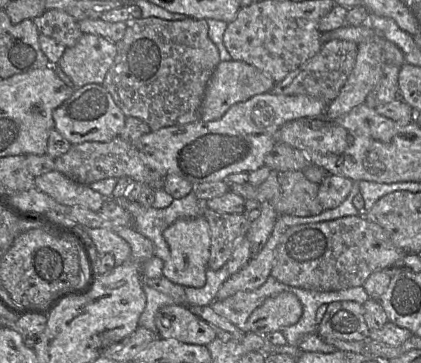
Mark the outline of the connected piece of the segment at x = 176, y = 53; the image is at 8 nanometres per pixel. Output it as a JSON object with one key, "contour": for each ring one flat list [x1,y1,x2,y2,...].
{"contour":[[158,17,126,22,123,38,115,43,117,54,102,83,126,117,135,117,148,124,151,131,200,120,206,86,221,62,219,51,208,36,206,20,186,17,170,21]]}

